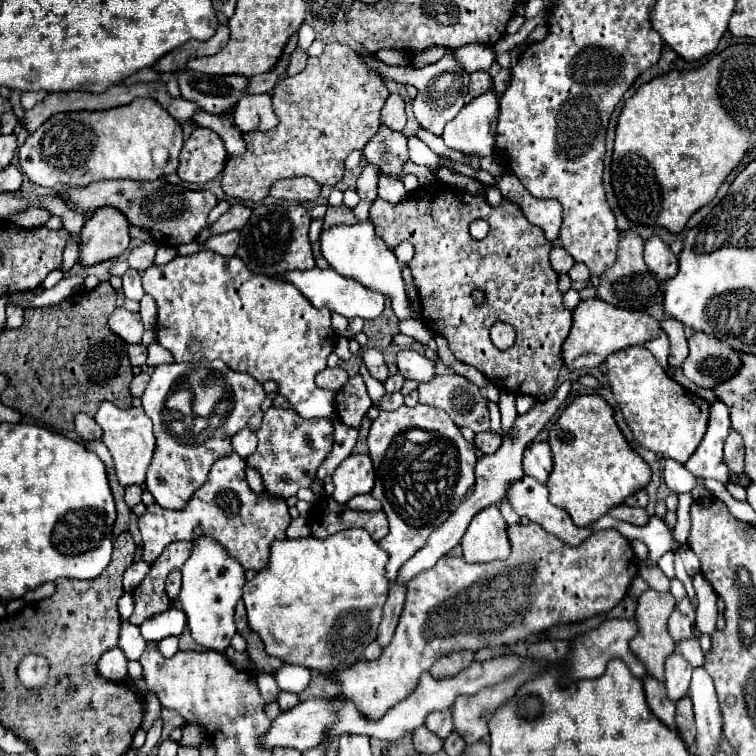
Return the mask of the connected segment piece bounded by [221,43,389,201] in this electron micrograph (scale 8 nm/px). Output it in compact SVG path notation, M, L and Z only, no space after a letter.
M329 43L321 57L309 57L307 67L299 75L281 79L279 85L273 89L273 109L279 119L279 125L267 133L243 135L247 151L237 159L231 157L227 161L221 181L223 191L229 197L239 197L245 201L261 201L263 197L267 197L269 187L275 181L287 177L311 177L319 185L335 187L335 183L341 181L341 177L345 175L343 161L347 159L347 155L353 149L363 149L365 143L377 133L381 107L385 105L387 97L389 91L385 87L385 81L375 73L371 73L351 47L341 43Z

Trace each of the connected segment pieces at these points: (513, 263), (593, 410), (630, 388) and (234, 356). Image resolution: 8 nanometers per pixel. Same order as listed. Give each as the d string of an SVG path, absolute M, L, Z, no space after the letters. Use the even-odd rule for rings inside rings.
M433 181L409 193L401 203L395 205L383 199L375 199L369 209L369 221L389 249L395 249L401 241L409 241L415 247L415 255L407 265L419 293L421 321L433 333L447 339L449 349L453 351L457 361L477 367L501 391L541 397L549 395L555 389L557 373L563 367L561 345L569 335L573 315L561 305L563 295L557 289L557 271L551 267L549 259L553 245L545 239L541 227L535 227L525 219L523 211L515 203L503 199L497 207L493 207L483 195L445 185L441 181ZM475 219L485 219L489 223L489 233L481 241L473 241L469 233L469 225ZM475 289L487 295L487 301L483 305L473 303L471 293ZM497 321L515 327L515 345L507 351L495 349L489 339L489 329Z
M579 395L575 397L567 409L561 413L561 417L555 421L555 425L549 431L549 445L553 451L553 471L547 481L549 499L565 509L573 523L593 523L599 517L603 517L609 509L621 505L629 495L641 491L651 481L651 467L633 451L633 447L623 437L621 429L615 423L613 407L601 397L601 395Z
M629 347L609 355L607 377L613 397L641 447L657 453L659 457L685 463L707 431L709 403L697 395L693 401L679 383L665 375L647 347Z
M201 251L187 257L175 257L163 267L149 267L143 273L143 289L157 301L157 341L173 353L175 363L221 359L233 367L233 371L249 373L259 383L275 381L279 387L277 393L283 395L303 419L337 419L333 407L335 391L317 389L313 381L315 375L327 367L327 357L337 343L337 333L331 327L331 313L327 309L317 311L293 283L285 283L281 277L253 275L235 255L221 257L213 251Z

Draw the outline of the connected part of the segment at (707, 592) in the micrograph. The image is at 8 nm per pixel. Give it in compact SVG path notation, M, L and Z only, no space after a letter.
M701 573L693 577L693 587L697 593L697 627L701 633L711 635L717 631L717 595Z

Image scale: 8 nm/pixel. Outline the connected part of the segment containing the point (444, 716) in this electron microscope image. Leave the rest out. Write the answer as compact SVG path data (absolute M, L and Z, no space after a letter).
M433 711L425 717L423 723L429 731L433 731L437 737L445 739L449 737L449 733L453 731L453 721L451 721L451 713L449 711Z

